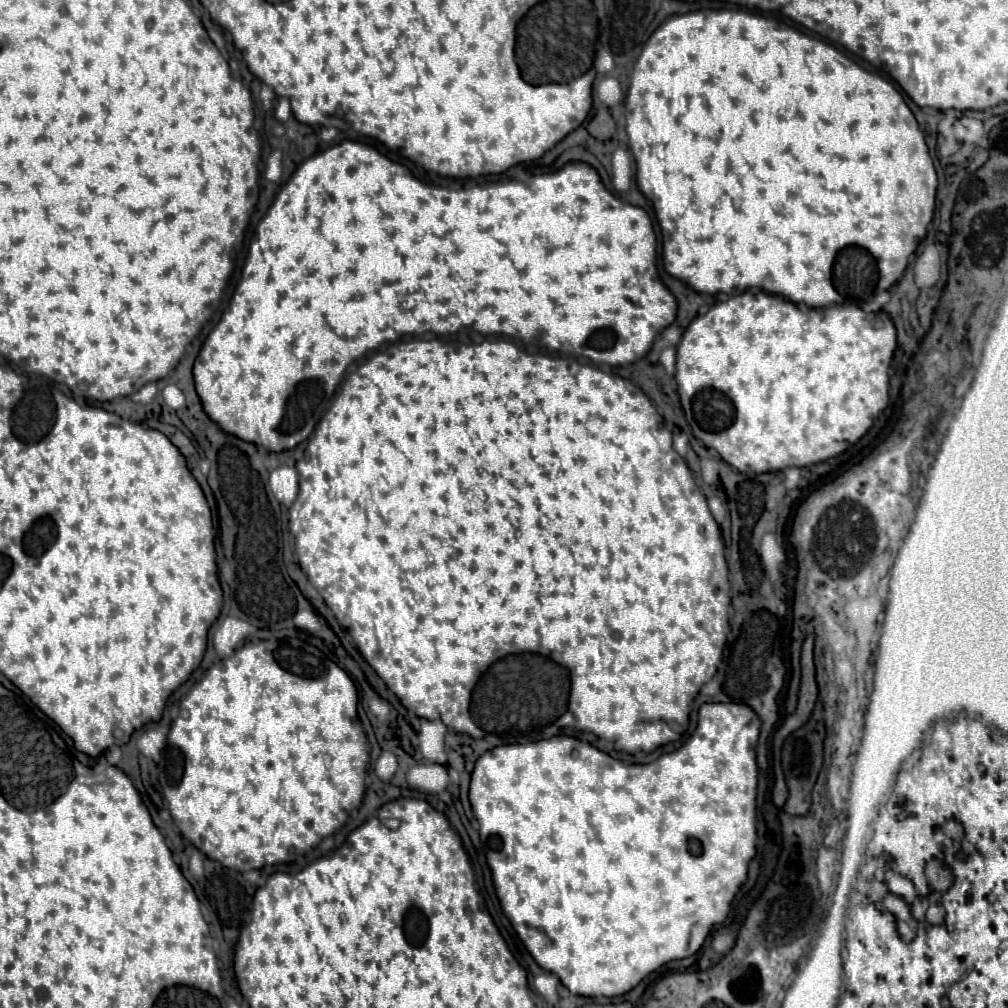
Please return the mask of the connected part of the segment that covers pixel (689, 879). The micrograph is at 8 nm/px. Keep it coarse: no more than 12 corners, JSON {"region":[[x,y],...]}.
{"region":[[761,720],[623,764],[485,752],[503,912],[573,994],[695,954],[755,856]]}

